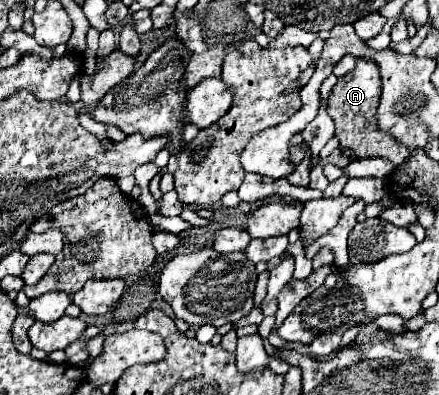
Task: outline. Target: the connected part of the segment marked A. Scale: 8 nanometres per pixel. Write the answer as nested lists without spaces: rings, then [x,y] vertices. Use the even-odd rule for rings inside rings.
[[[359,59],[355,69],[349,75],[343,75],[337,79],[337,85],[331,89],[331,95],[327,99],[327,111],[331,113],[331,119],[335,121],[335,137],[339,139],[339,145],[343,149],[351,149],[355,157],[381,157],[391,161],[393,165],[401,165],[409,151],[393,141],[389,135],[377,131],[375,123],[375,113],[377,113],[377,103],[381,95],[381,77],[379,69],[373,61]]]

